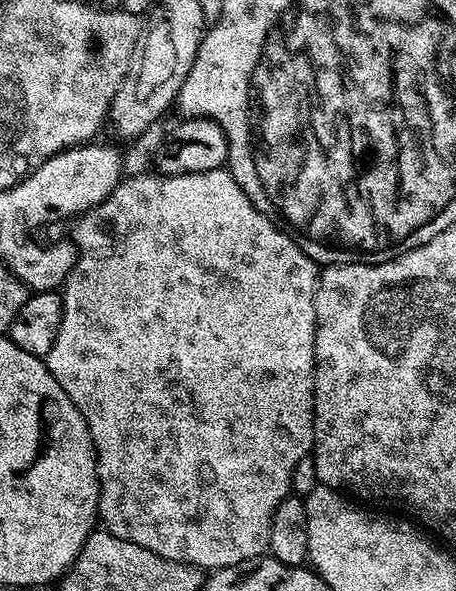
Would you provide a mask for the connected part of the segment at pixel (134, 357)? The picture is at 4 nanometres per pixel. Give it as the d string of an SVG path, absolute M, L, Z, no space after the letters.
M219 168L208 172L180 172L174 176L145 175L149 174L131 174L120 179L116 188L110 189L106 193L108 196L96 208L89 209L90 207L88 207L78 217L77 223L79 225L75 228L75 236L73 235L73 243L77 249L75 269L69 273L67 282L61 289L63 297L61 330L57 330L57 342L53 342L53 350L49 350L45 359L47 369L51 371L53 378L57 378L57 382L61 382L61 390L65 390L65 394L69 394L73 406L77 406L77 410L81 410L81 414L87 419L95 447L95 459L99 466L98 519L101 521L102 527L106 531L112 532L117 538L125 538L137 546L145 546L145 550L153 550L153 554L166 560L192 564L194 568L200 570L218 570L240 564L246 560L254 560L268 551L267 543L271 533L273 514L277 510L277 506L281 506L281 502L292 495L291 479L295 473L297 462L306 460L312 455L315 446L315 295L317 294L321 268L313 258L309 258L300 250L297 242L293 242L291 236L283 233L269 217L261 214L261 210L257 210L257 206L253 206L253 202L249 202L245 190L241 190L241 186L237 186L230 171Z

